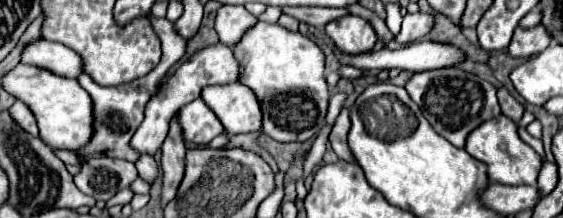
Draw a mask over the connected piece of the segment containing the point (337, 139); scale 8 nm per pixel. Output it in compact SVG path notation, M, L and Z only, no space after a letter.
M342 108L334 126L332 126L332 132L330 132L330 144L334 148L334 152L338 154L338 158L342 160L348 160L348 162L354 162L352 160L352 154L348 150L348 144L346 144L346 136L348 136L348 130L350 130L350 118L348 118L348 108Z

